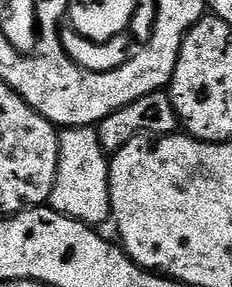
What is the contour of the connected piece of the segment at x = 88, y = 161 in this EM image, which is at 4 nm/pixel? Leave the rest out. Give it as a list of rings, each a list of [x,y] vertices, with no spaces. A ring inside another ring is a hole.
[[[71,126],[60,131],[59,164],[48,205],[52,206],[55,212],[73,218],[77,222],[85,222],[94,228],[100,227],[100,222],[110,221],[113,209],[109,199],[109,158],[106,150],[99,144],[99,136],[94,127]]]

